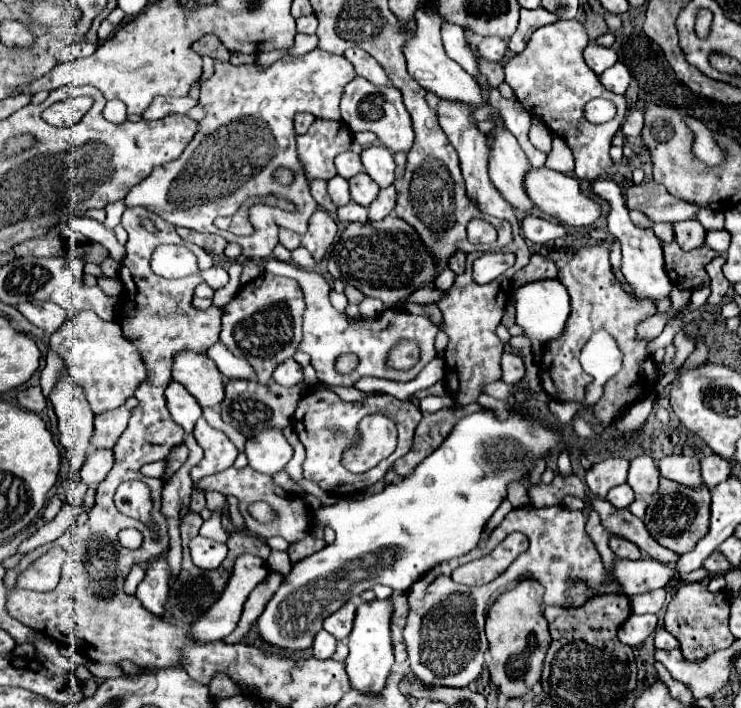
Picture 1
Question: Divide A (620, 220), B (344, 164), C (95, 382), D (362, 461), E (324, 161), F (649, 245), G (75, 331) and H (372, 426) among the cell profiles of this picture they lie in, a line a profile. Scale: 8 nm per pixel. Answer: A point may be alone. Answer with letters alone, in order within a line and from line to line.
A F
B
C G
D H
E

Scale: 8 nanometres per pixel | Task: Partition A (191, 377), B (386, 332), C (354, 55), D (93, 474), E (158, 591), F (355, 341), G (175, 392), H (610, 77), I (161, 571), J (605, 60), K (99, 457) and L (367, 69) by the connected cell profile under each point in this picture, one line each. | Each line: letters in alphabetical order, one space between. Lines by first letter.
A
B F
C L
D K
E I
G
H
J

